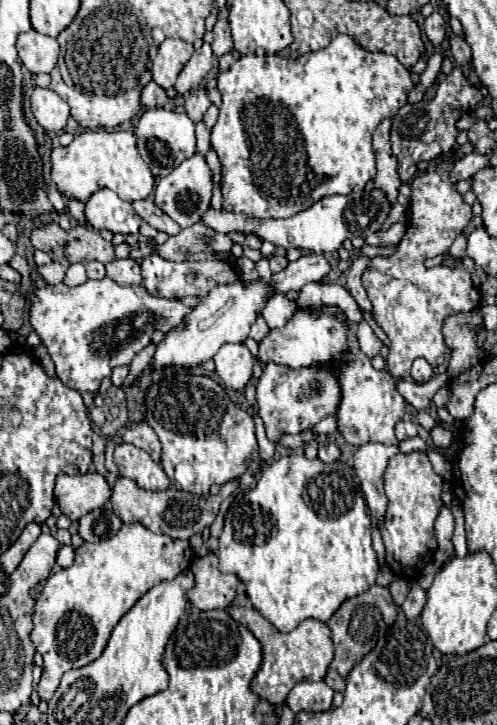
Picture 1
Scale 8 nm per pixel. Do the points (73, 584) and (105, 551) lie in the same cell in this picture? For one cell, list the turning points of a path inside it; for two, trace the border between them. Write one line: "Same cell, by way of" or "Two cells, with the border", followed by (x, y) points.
Same cell, by way of (90, 568)

